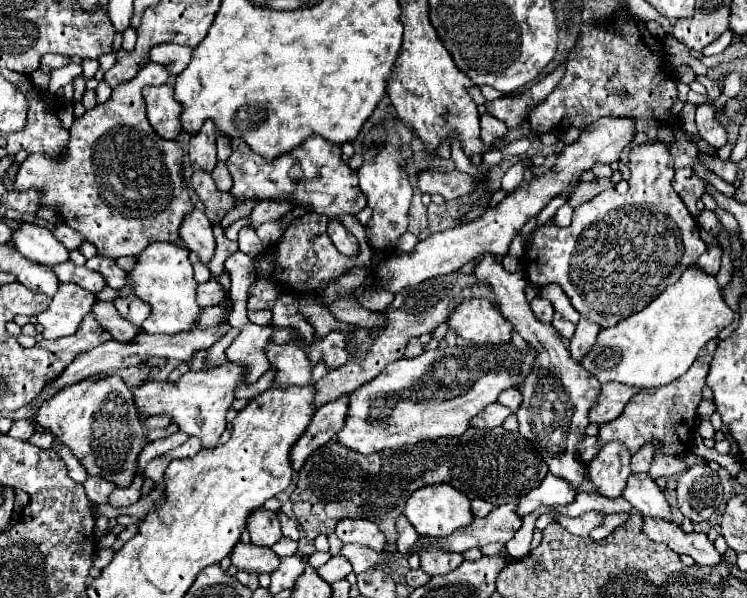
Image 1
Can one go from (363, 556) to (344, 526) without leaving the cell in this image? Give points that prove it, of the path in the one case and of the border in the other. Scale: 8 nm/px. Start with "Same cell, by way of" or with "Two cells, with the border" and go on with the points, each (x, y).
Two cells, with the border (344, 544), (359, 544), (362, 546), (367, 546), (368, 548), (374, 549), (377, 553), (384, 553), (387, 551)

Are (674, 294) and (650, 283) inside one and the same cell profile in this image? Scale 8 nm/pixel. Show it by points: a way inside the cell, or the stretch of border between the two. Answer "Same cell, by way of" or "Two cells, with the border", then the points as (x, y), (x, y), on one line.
Two cells, with the border (615, 325), (645, 309), (669, 285), (676, 283), (687, 270), (687, 267), (690, 267), (690, 264), (696, 264)

